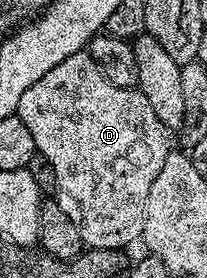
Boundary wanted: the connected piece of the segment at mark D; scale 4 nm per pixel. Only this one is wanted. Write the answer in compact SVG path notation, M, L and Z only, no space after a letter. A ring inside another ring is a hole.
M81 52L66 56L66 60L50 68L38 84L30 84L30 88L22 92L18 117L30 128L38 153L54 164L54 200L62 212L74 220L74 228L78 228L85 247L123 251L124 246L143 235L150 187L158 172L162 172L162 164L166 164L166 156L170 153L170 131L158 120L154 108L150 108L150 100L146 100L139 88L114 84L88 53Z

